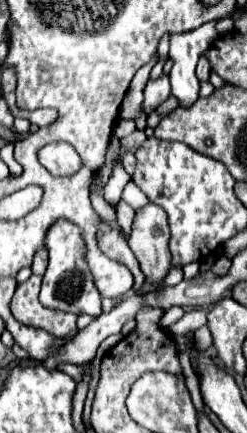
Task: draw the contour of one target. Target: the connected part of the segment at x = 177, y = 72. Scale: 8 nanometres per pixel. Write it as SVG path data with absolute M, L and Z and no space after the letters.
M207 22L197 28L197 34L169 34L169 60L173 62L169 78L173 94L179 98L181 106L189 106L197 100L199 80L195 76L195 66L199 54L205 52L217 38L215 25L216 22Z

